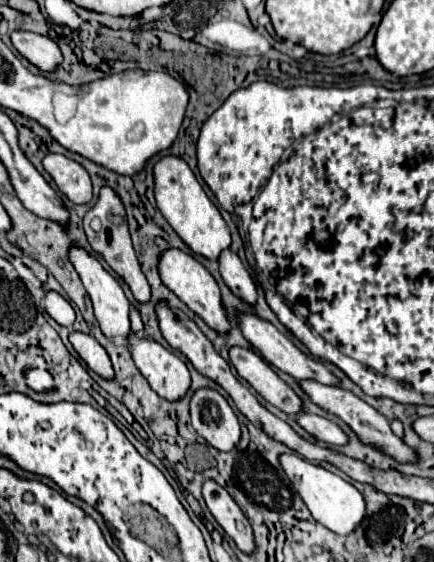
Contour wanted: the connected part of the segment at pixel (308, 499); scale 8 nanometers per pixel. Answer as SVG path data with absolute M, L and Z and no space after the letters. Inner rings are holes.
M282 454L280 464L316 522L320 522L328 530L342 534L342 536L348 536L350 532L358 530L358 524L362 524L364 514L366 514L366 500L350 482L346 482L344 478L336 476L330 470L324 470L322 466L310 464L308 460L296 454Z

